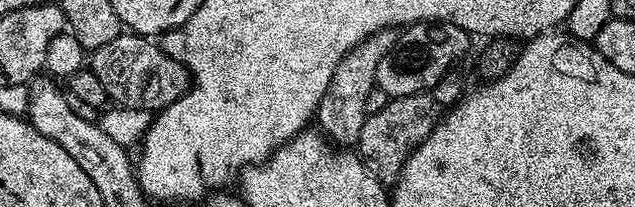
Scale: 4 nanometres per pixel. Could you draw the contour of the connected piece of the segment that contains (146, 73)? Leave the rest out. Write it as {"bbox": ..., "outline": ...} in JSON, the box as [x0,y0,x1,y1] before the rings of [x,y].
{"bbox":[89,34,189,114],"outline":[[[121,34],[113,42],[94,49],[89,56],[89,67],[101,78],[108,101],[136,114],[158,114],[177,98],[187,93],[189,73],[185,65],[175,61],[154,39],[134,34]]]}

